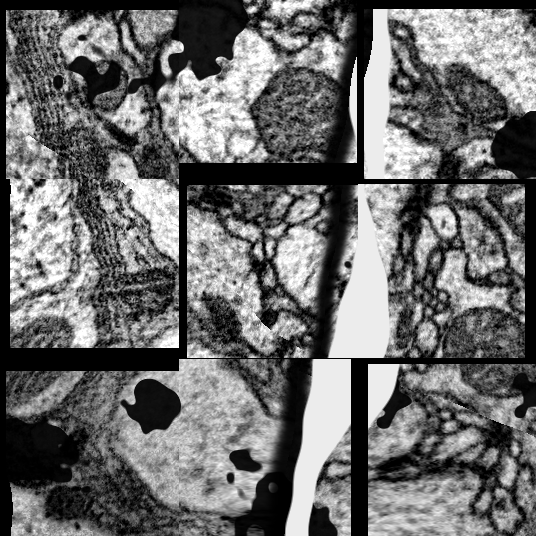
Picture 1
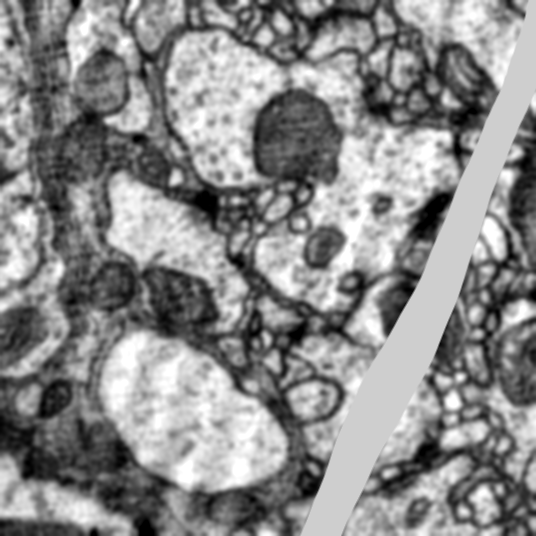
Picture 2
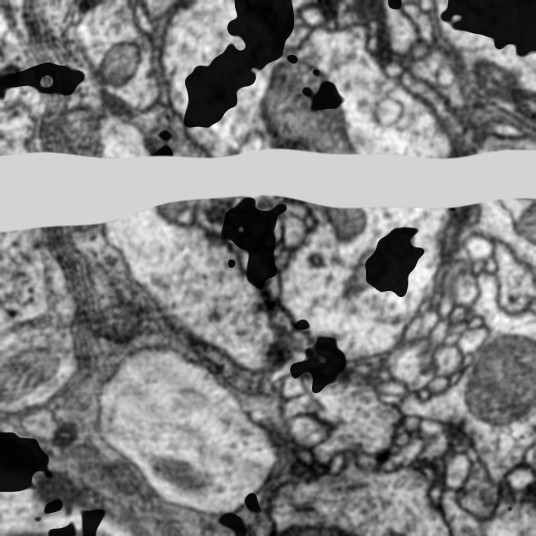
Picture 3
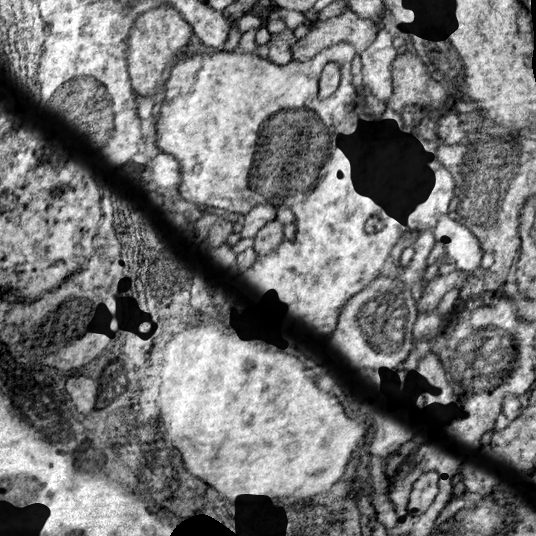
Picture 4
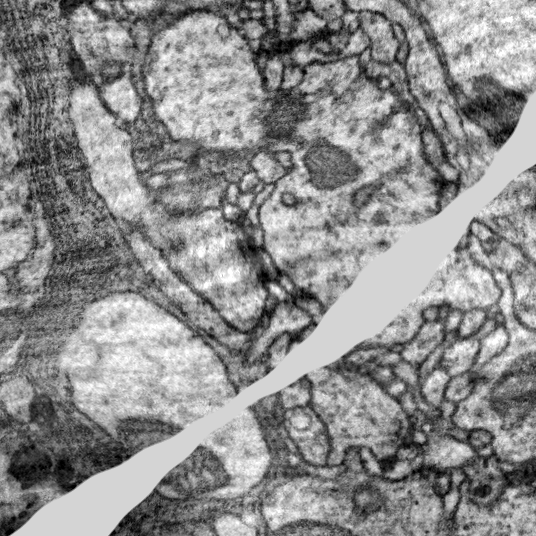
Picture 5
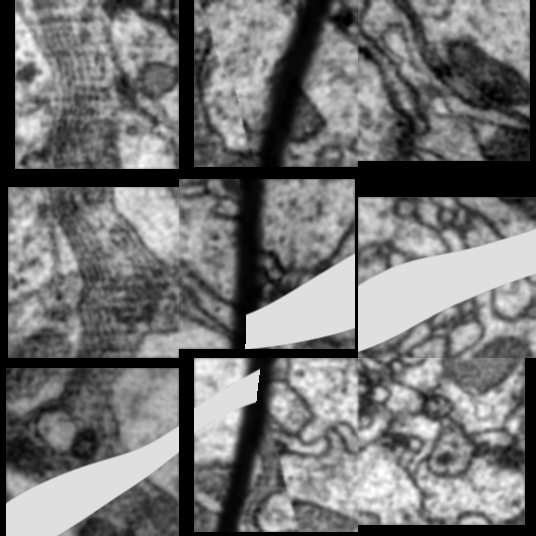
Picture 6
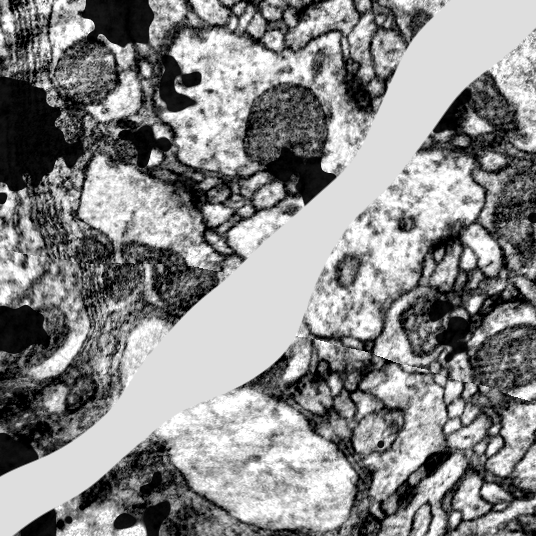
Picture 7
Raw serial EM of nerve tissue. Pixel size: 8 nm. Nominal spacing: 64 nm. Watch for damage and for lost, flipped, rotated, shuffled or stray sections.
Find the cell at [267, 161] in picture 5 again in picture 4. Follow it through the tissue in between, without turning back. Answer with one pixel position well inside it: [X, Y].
[268, 238]

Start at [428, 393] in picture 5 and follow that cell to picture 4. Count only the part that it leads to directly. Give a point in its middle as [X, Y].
[376, 329]

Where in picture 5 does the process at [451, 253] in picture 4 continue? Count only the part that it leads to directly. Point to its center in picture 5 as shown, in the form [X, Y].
[480, 230]

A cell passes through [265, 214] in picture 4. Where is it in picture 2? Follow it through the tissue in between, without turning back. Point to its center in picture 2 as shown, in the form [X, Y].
[263, 199]

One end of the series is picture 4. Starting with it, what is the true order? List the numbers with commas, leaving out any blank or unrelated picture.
4, 7, 2, 1, 3, 6, 5

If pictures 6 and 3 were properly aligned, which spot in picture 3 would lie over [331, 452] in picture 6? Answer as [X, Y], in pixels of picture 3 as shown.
[340, 467]

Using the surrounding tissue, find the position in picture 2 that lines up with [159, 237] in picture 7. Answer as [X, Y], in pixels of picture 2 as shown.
[188, 263]

